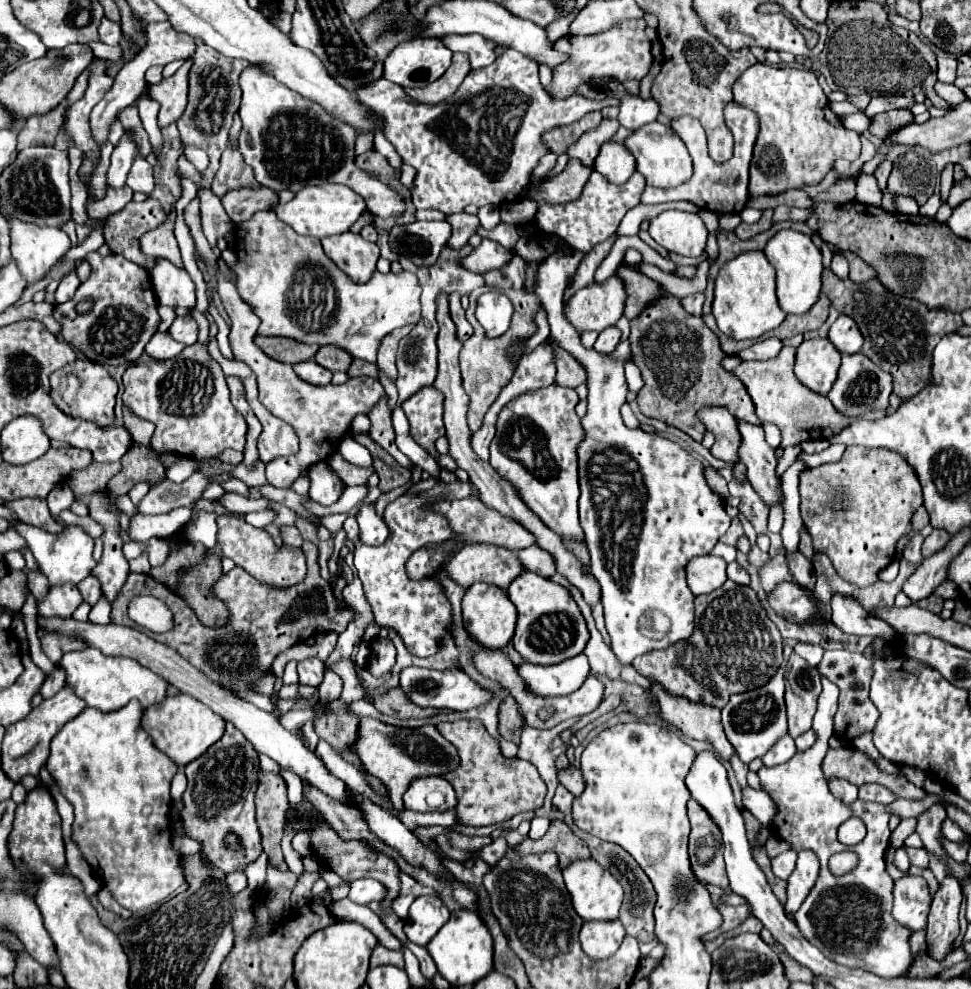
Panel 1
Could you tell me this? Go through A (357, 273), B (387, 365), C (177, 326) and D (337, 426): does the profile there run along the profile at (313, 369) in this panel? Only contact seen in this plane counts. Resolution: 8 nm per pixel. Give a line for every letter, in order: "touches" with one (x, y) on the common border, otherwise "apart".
A: apart
B: apart
C: apart
D: touches (305, 380)

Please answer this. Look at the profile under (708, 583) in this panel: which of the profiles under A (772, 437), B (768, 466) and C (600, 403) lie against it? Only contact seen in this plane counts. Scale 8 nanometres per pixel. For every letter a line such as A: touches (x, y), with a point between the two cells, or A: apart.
A: apart
B: apart
C: touches (686, 573)

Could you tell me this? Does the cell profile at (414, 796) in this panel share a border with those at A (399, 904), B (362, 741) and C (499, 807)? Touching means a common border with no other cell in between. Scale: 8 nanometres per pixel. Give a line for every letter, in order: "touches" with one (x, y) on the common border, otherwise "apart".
A: apart
B: touches (409, 784)
C: touches (451, 787)

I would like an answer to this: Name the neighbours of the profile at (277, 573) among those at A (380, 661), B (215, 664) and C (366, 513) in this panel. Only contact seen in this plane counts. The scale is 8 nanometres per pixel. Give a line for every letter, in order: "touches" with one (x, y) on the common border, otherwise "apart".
A: apart
B: touches (270, 583)
C: apart

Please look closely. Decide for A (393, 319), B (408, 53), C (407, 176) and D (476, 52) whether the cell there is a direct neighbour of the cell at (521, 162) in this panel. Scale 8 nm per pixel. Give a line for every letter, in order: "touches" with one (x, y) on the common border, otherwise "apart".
A: apart
B: touches (393, 82)
C: touches (415, 174)
D: touches (486, 65)

